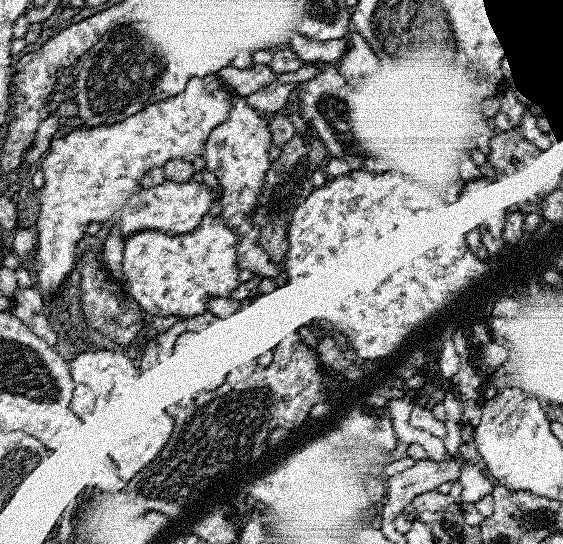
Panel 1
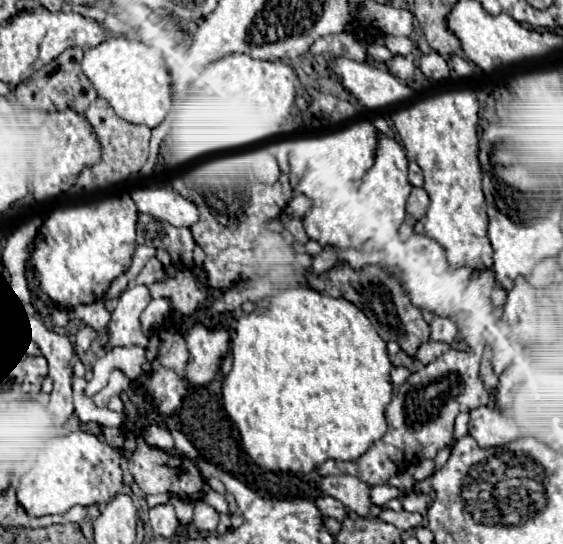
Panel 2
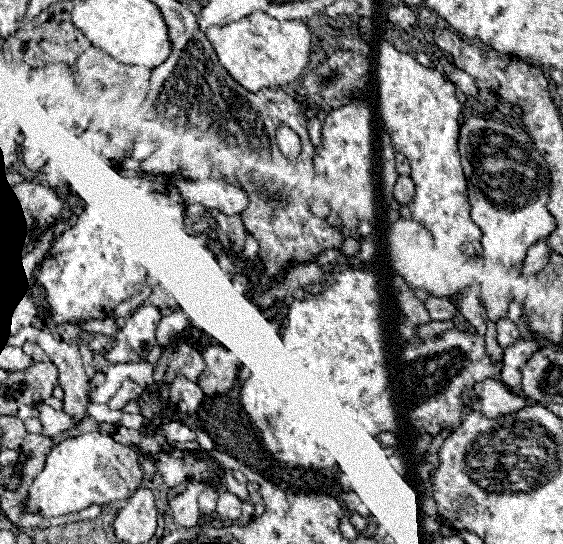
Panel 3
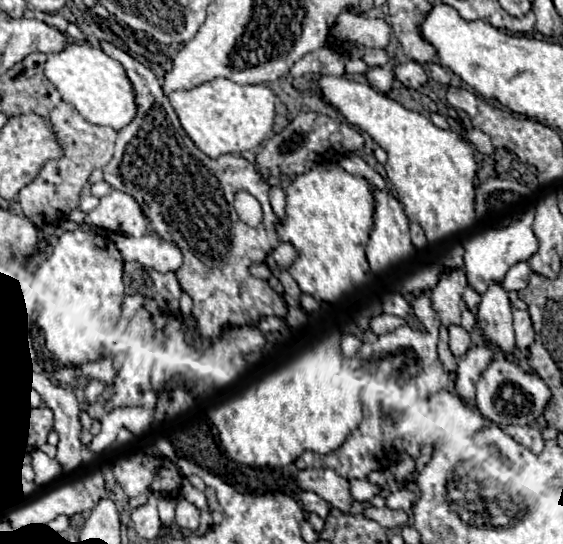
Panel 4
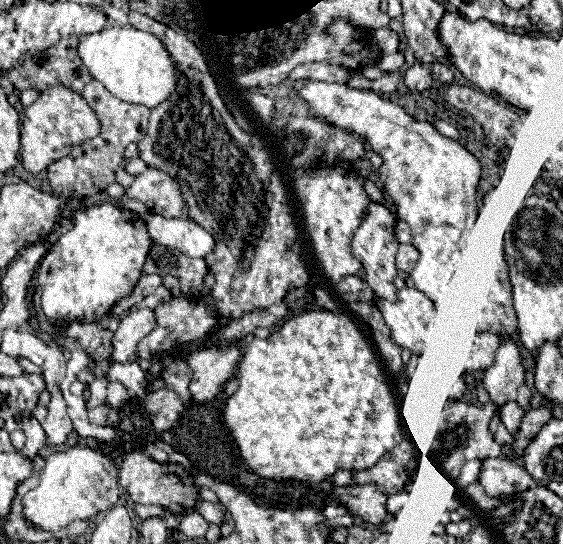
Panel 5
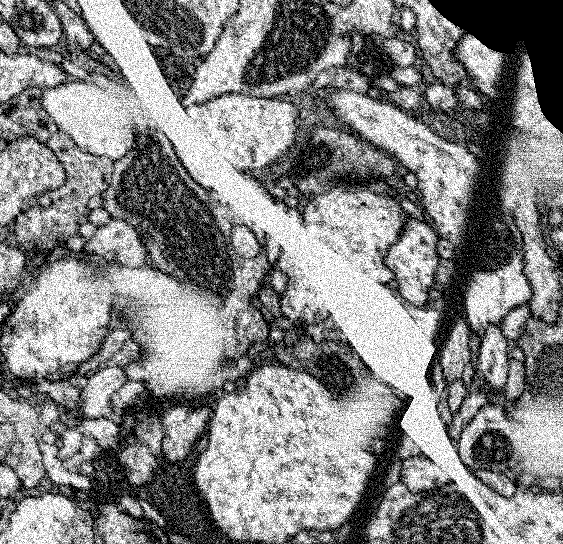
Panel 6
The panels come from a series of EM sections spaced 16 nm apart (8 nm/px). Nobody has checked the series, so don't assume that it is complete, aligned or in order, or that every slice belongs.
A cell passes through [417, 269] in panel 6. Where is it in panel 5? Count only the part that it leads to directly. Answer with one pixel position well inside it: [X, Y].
[374, 246]

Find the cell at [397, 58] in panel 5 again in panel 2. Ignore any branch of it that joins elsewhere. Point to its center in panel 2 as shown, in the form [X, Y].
[397, 46]

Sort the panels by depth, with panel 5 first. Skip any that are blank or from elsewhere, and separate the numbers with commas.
5, 6, 2, 4, 3, 1

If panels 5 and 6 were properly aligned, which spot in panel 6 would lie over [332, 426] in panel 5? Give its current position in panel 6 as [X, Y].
[293, 485]

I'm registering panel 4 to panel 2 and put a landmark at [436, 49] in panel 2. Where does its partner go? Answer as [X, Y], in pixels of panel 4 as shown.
[413, 57]

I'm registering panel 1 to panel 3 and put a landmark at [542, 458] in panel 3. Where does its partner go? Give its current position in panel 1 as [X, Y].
[407, 5]

